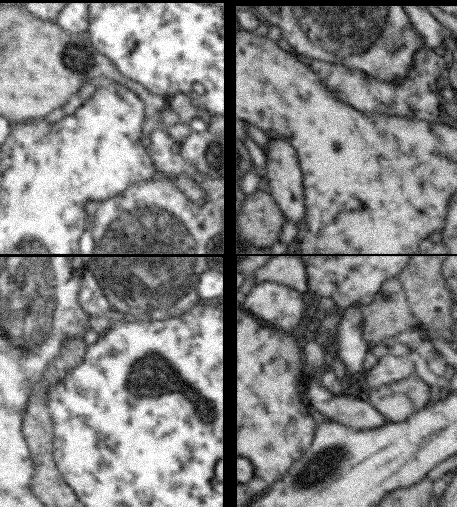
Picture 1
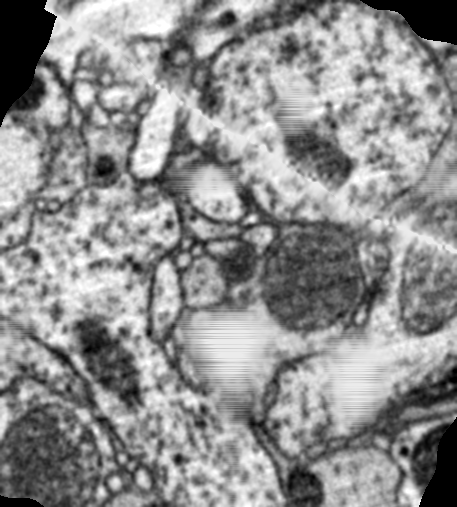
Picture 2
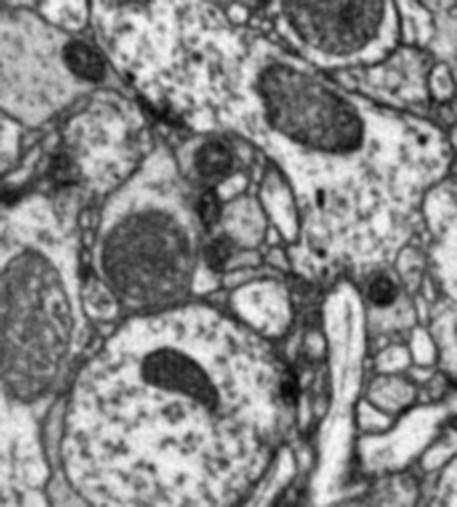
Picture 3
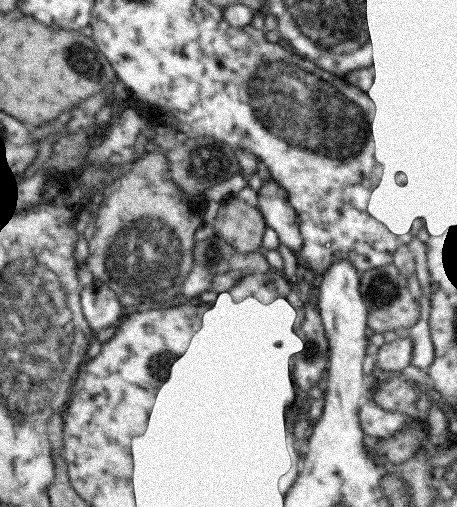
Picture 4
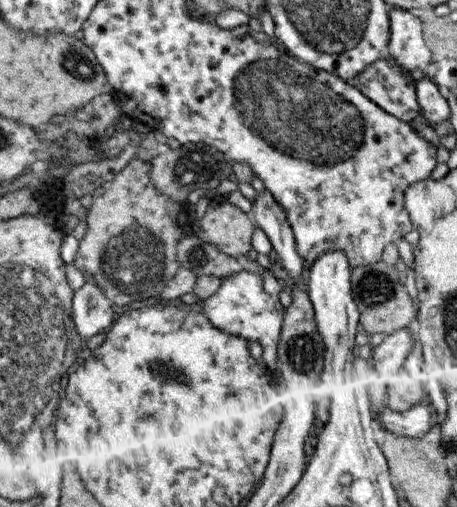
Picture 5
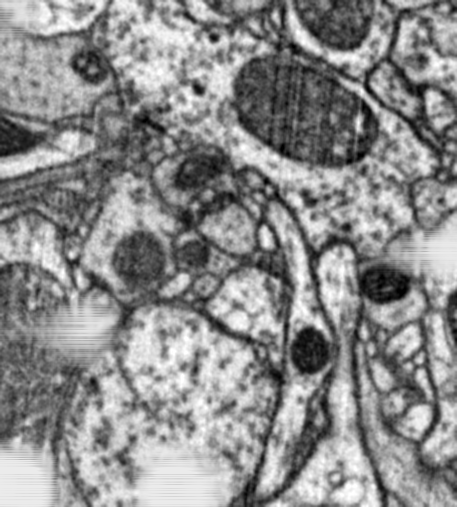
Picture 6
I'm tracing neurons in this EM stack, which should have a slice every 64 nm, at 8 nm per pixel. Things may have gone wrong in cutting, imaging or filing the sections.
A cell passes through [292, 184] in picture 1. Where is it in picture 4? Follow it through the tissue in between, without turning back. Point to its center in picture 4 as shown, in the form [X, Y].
[273, 204]

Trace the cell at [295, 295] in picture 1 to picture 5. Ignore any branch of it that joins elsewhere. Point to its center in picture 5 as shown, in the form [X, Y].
[245, 305]

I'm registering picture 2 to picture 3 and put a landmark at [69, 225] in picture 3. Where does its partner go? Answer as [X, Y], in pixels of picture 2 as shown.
[375, 338]

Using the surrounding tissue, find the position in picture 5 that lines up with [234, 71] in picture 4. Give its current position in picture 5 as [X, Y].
[226, 73]

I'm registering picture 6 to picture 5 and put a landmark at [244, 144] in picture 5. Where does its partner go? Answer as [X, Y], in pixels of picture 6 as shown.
[252, 142]

